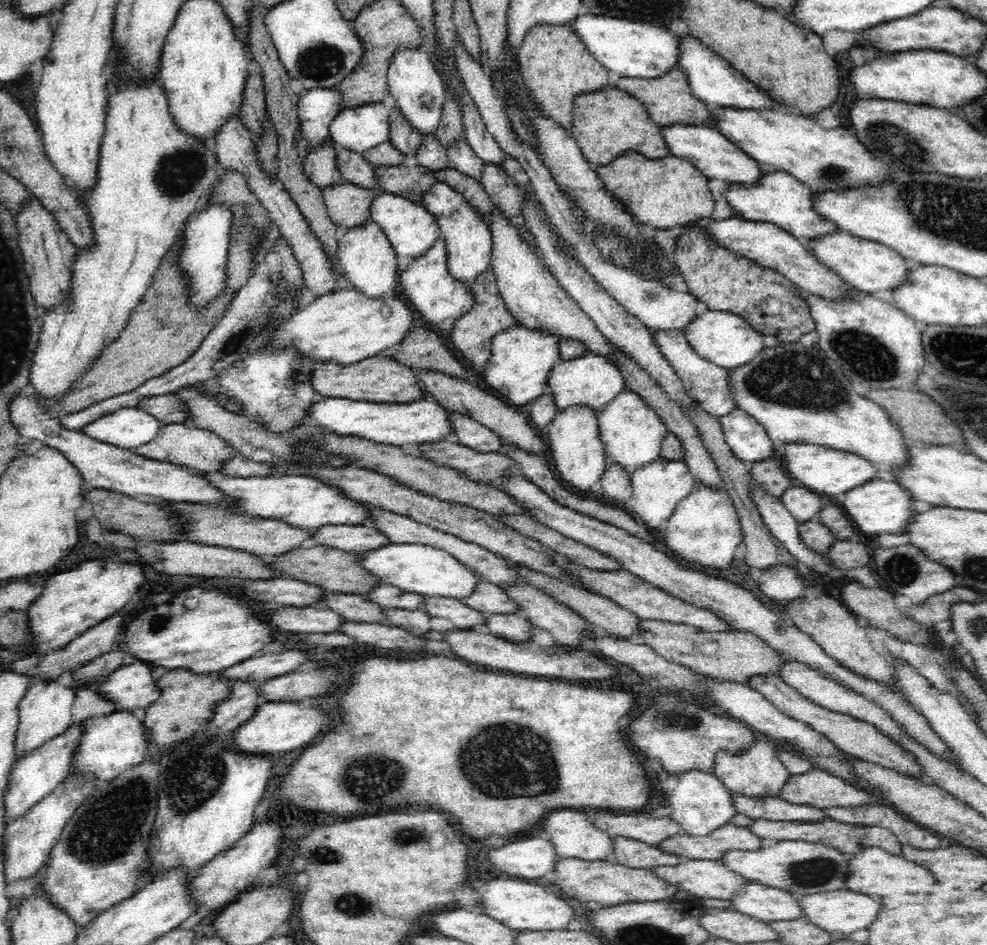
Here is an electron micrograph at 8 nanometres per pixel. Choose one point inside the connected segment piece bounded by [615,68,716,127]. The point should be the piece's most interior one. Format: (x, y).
(669, 99)

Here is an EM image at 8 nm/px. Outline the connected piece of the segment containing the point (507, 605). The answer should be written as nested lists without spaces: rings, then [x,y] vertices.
[[[480,581],[472,595],[462,599],[463,603],[478,612],[491,614],[518,614],[517,604],[500,585]]]

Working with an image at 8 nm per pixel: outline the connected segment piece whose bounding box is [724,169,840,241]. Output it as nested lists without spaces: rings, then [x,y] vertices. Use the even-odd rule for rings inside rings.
[[[767,169],[764,176],[753,185],[731,183],[724,198],[745,220],[774,224],[794,238],[804,237],[813,241],[840,231],[834,222],[826,220],[814,209],[814,193],[810,188],[781,170],[772,172]]]

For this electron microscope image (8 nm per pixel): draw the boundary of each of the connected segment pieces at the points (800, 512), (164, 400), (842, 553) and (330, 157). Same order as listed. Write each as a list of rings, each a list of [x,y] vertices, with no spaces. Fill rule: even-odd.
[[[803,486],[788,488],[779,496],[779,499],[800,523],[815,520],[822,506],[826,504],[826,500],[822,500],[822,494]]]
[[[174,393],[148,396],[140,400],[136,407],[157,417],[165,424],[186,424],[188,422],[188,414],[183,408],[182,399],[178,399],[178,395]]]
[[[852,540],[834,541],[825,555],[829,558],[829,562],[844,574],[851,568],[867,566],[870,562],[870,554],[866,546]]]
[[[330,137],[316,148],[310,148],[310,154],[303,159],[304,174],[312,184],[324,190],[332,184],[338,184],[341,174],[337,167],[337,155]]]

